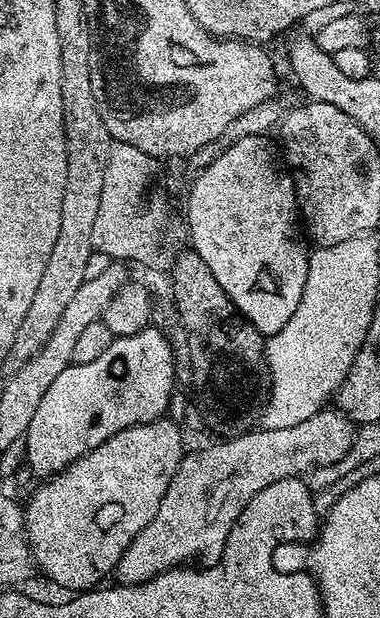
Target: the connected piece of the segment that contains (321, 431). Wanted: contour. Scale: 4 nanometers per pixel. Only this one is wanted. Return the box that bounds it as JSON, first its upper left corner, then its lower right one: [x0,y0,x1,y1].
[117,408,355,586]

